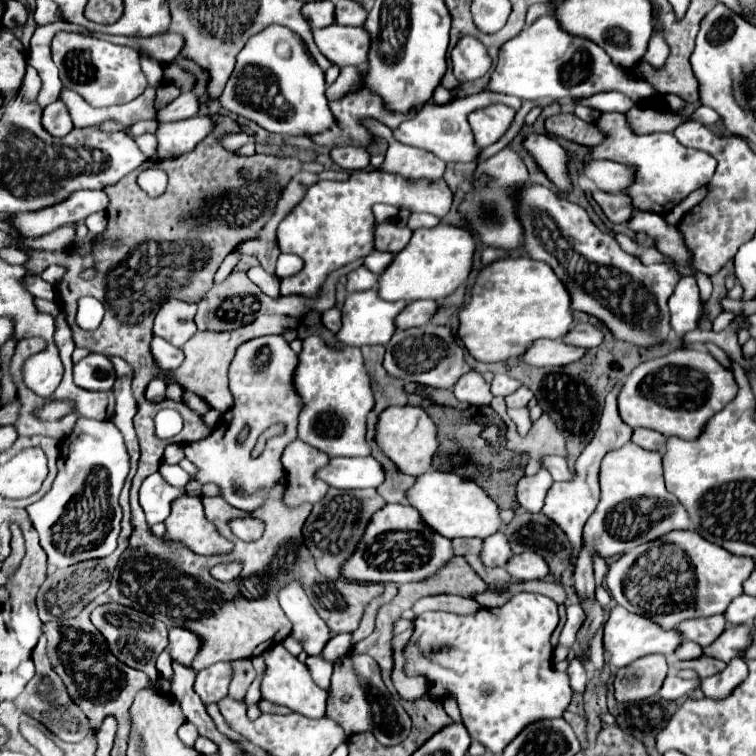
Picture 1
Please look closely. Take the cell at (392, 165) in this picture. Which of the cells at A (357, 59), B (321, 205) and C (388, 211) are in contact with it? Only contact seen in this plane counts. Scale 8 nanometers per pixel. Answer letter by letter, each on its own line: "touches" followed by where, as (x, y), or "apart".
A: apart
B: touches (409, 179)
C: apart

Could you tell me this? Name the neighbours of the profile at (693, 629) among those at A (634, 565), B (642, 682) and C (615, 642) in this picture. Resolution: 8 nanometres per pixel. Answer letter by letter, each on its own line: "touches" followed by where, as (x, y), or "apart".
A: touches (699, 617)
B: apart
C: touches (682, 633)

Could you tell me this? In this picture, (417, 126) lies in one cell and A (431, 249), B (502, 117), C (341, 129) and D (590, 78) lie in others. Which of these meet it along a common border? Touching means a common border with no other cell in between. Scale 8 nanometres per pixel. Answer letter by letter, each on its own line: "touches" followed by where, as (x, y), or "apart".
A: apart
B: touches (480, 108)
C: touches (409, 119)
D: touches (505, 94)

